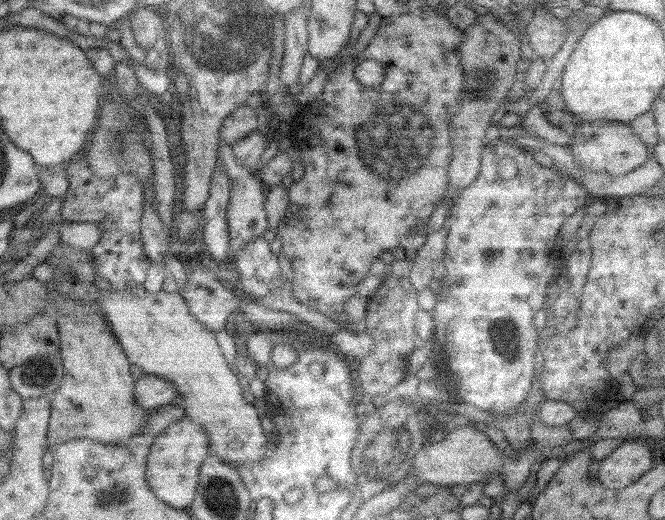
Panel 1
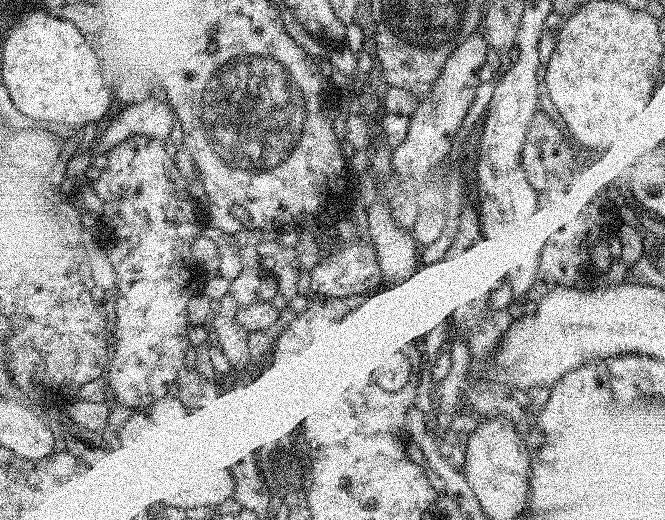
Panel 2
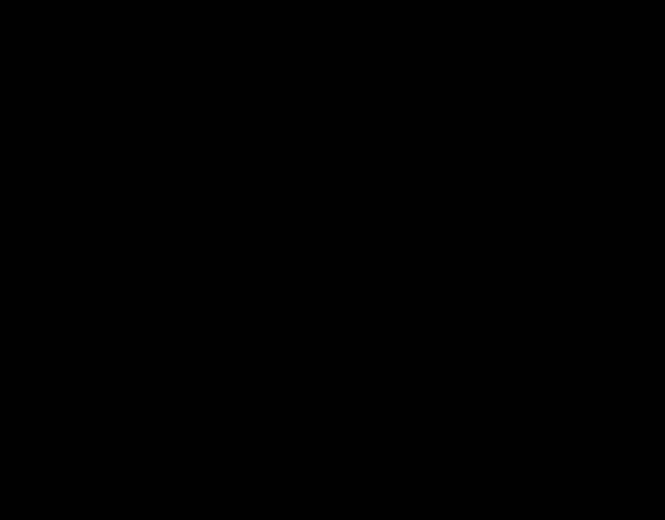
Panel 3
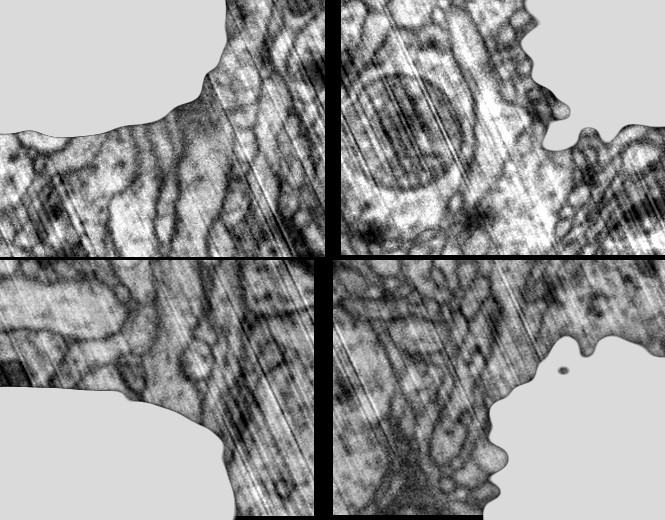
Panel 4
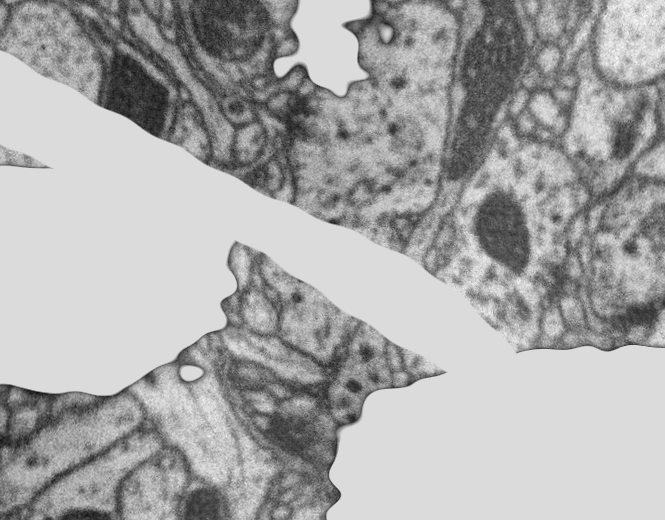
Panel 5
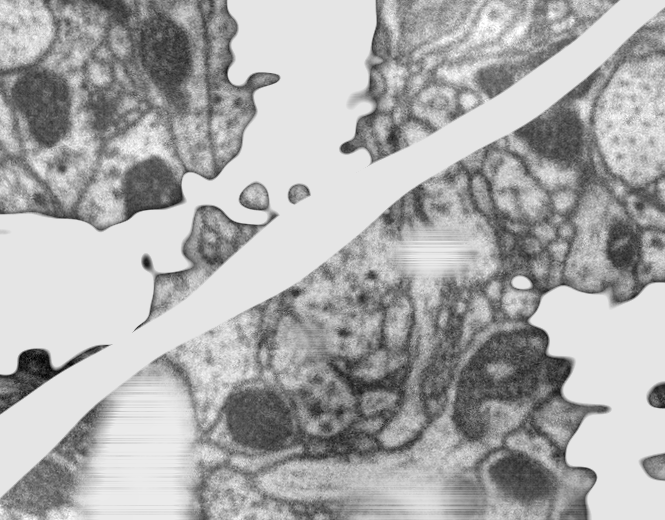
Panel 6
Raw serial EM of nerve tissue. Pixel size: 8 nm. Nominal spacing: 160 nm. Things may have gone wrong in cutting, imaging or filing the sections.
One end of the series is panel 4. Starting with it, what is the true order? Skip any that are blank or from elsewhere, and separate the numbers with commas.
4, 2, 1, 5, 6

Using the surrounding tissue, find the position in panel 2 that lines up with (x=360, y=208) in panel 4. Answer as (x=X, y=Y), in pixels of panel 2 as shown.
(x=297, y=193)

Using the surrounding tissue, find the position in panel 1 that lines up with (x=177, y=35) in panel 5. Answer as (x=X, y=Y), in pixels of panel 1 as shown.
(x=169, y=49)

